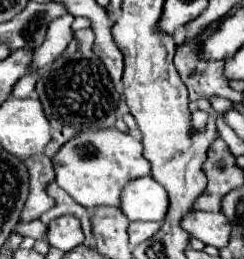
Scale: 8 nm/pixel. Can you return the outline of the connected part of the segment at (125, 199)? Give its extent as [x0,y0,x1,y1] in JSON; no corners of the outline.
[122,176,168,220]

